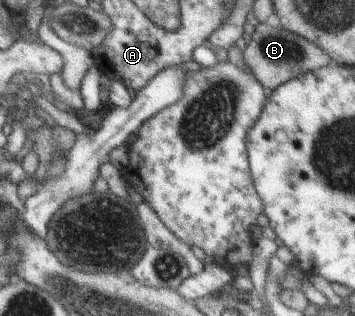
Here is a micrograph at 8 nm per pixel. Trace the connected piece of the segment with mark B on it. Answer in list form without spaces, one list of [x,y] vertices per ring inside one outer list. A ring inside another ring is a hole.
[[[260,23],[255,27],[251,38],[250,44],[243,51],[244,62],[250,68],[254,78],[268,93],[290,79],[299,77],[305,72],[322,68],[332,62],[331,58],[314,43],[284,27]]]

